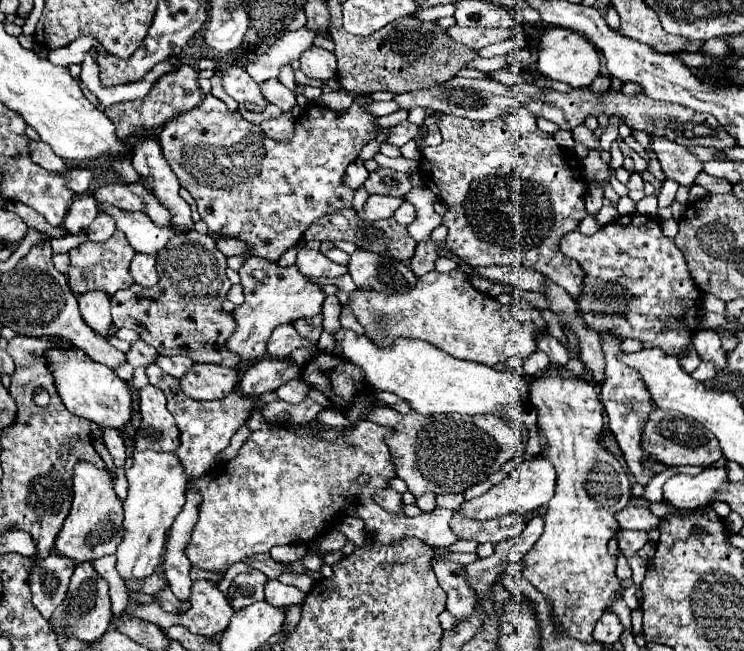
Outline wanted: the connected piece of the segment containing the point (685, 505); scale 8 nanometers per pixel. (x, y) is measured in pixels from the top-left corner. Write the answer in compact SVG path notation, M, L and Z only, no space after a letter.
M707 469L699 475L673 475L663 485L663 503L673 505L677 509L697 509L705 507L717 491L727 485L727 471Z

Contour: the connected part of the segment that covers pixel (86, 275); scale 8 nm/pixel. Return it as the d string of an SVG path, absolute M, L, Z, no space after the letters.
M115 231L111 235L111 239L103 241L103 243L93 243L93 241L87 241L75 249L69 251L71 255L71 265L69 265L69 271L67 271L67 277L69 277L69 285L71 285L71 291L81 295L81 293L87 293L87 291L105 291L107 295L115 295L119 289L129 289L133 285L133 277L129 273L129 263L135 255L133 247L129 247L129 241L125 239L125 235L121 231Z

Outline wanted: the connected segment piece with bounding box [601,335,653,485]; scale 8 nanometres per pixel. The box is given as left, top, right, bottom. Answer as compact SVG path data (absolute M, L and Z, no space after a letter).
M601 335L601 349L605 353L605 379L601 383L601 403L603 403L607 419L609 419L609 429L615 435L619 449L623 451L625 463L629 465L635 479L639 483L647 485L651 481L653 473L643 467L643 461L651 461L651 457L641 449L639 441L641 441L641 431L643 431L649 411L651 411L651 405L649 405L651 399L649 399L649 391L647 391L641 375L637 375L637 371L633 371L631 367L625 367L617 359L617 353L621 353L619 343L621 343L619 335Z

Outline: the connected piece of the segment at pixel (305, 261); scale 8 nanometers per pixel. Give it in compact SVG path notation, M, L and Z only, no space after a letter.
M307 247L299 249L299 253L297 253L297 269L301 271L301 275L315 277L315 279L339 277L347 271L343 265L327 259L321 251L311 251Z

